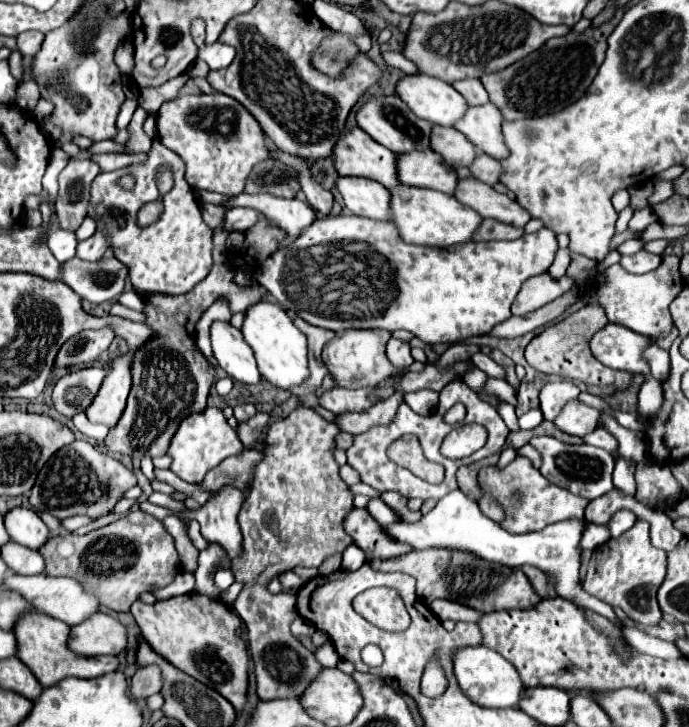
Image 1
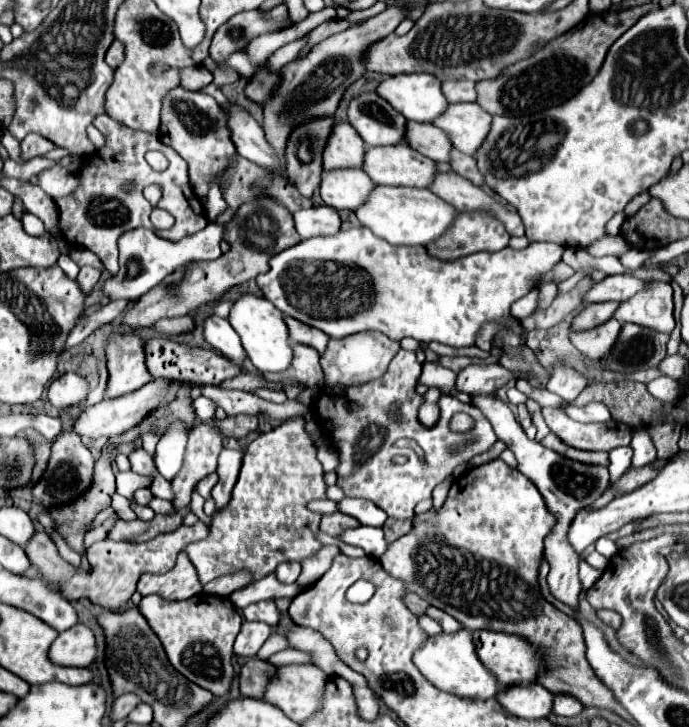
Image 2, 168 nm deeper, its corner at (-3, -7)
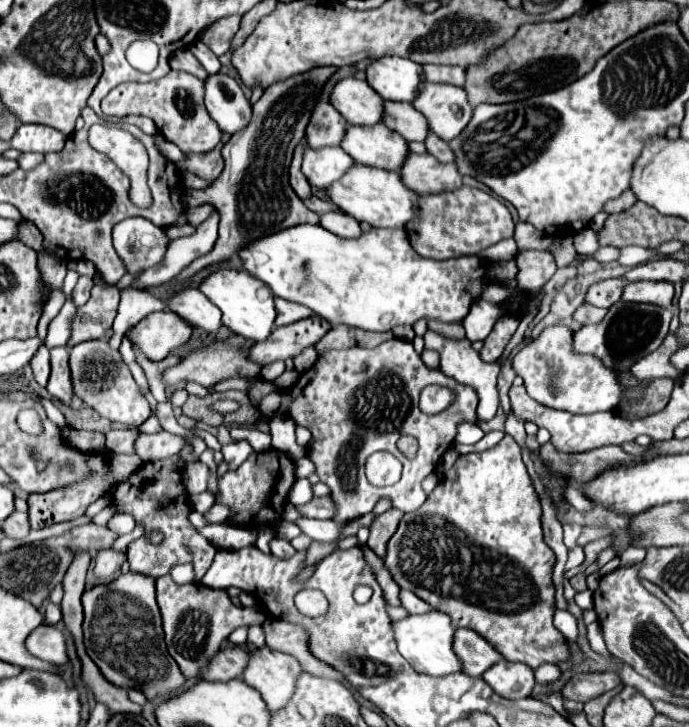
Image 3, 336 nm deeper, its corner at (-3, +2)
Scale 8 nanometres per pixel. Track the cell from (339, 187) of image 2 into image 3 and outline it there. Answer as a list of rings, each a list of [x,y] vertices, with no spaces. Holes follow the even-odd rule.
[[[307,147],[303,151],[303,175],[307,181],[319,189],[325,189],[331,185],[331,181],[337,181],[349,167],[351,157],[343,153],[341,147],[323,147],[323,149],[311,149]]]

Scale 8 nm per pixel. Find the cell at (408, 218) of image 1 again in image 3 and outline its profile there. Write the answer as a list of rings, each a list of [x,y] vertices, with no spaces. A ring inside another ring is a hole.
[[[353,163],[339,181],[335,181],[325,189],[325,193],[341,211],[355,217],[357,221],[365,221],[371,223],[373,227],[389,227],[389,229],[405,227],[407,221],[415,217],[417,199],[419,199],[417,193],[403,187],[397,171],[375,169],[359,163]]]

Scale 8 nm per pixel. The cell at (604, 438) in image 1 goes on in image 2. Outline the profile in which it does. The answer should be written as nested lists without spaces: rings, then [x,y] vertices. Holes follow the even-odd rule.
[[[629,446],[623,448],[613,448],[609,452],[609,474],[611,474],[611,482],[615,484],[631,466],[631,454],[633,450]]]

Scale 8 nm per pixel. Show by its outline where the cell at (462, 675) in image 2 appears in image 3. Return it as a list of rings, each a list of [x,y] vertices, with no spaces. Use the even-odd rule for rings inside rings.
[[[429,611],[421,615],[407,615],[405,619],[391,623],[395,633],[395,643],[399,653],[411,663],[411,667],[419,673],[441,677],[447,673],[461,671],[461,663],[451,649],[451,635],[455,633],[451,619],[441,611]]]

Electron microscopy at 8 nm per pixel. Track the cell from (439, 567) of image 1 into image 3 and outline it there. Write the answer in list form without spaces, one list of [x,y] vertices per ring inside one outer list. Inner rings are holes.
[[[505,435],[495,447],[487,449],[487,451],[477,451],[477,453],[469,453],[469,455],[459,455],[455,465],[445,473],[443,481],[427,495],[427,501],[413,513],[405,513],[395,535],[391,537],[389,545],[387,545],[387,555],[385,555],[385,567],[391,571],[393,581],[401,587],[401,589],[409,589],[413,591],[417,597],[421,597],[425,603],[429,603],[435,611],[443,611],[451,617],[451,623],[455,627],[467,627],[477,631],[481,637],[485,637],[495,649],[499,649],[499,653],[509,659],[509,661],[519,661],[529,665],[531,669],[537,669],[541,663],[549,661],[551,664],[557,665],[561,661],[565,661],[569,657],[567,651],[567,643],[565,637],[555,629],[553,625],[553,613],[555,613],[555,587],[551,583],[551,571],[555,565],[555,553],[545,545],[543,541],[543,531],[541,531],[541,503],[537,493],[533,491],[531,479],[527,475],[527,469],[521,461],[521,447],[515,443],[515,439],[511,435]]]

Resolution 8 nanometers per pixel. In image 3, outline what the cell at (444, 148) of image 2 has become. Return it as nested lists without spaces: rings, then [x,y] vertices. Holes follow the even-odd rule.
[[[383,101],[383,123],[405,141],[425,141],[427,119],[411,103]]]

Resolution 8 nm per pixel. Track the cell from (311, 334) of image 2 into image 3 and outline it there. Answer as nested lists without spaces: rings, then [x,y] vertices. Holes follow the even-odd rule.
[[[275,297],[275,311],[277,311],[277,319],[275,319],[275,325],[277,325],[277,327],[289,325],[289,323],[295,323],[295,321],[299,321],[299,319],[303,319],[303,317],[313,315],[311,309],[307,309],[305,305],[291,303],[291,301],[279,299],[279,297]]]

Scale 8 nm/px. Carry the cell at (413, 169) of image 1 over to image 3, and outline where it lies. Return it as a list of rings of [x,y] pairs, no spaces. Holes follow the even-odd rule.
[[[383,123],[347,125],[341,149],[357,163],[397,171],[407,157],[407,141]]]

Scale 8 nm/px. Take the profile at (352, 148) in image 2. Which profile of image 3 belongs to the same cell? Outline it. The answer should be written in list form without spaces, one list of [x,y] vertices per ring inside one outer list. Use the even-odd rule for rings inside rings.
[[[319,101],[313,107],[311,121],[305,131],[305,141],[311,149],[339,145],[343,139],[345,127],[347,127],[347,121],[343,121],[343,117],[339,117],[339,113],[327,101]]]

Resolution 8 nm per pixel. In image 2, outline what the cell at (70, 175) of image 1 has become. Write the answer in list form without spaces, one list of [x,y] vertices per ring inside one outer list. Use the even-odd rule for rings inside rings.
[[[53,166],[49,170],[43,170],[39,174],[39,186],[45,190],[45,194],[49,194],[53,200],[65,198],[69,194],[73,194],[79,186],[79,180],[67,172],[61,166]]]

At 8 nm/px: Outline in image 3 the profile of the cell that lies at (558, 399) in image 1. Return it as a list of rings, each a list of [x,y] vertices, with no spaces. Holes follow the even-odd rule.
[[[617,301],[615,305],[609,307],[607,315],[599,325],[583,325],[579,331],[573,335],[575,351],[581,353],[595,353],[597,357],[603,359],[605,365],[611,365],[613,369],[625,371],[629,365],[635,361],[643,359],[649,353],[655,351],[665,335],[669,333],[669,323],[671,323],[671,309],[659,307],[659,305],[649,305],[649,303],[629,303],[629,301]],[[647,325],[649,325],[649,335],[647,335]]]

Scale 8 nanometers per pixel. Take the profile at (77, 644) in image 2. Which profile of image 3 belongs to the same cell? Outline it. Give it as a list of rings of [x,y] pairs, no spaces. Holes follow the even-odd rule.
[[[39,625],[25,639],[25,647],[33,657],[37,657],[41,661],[49,661],[53,665],[65,665],[67,663],[63,633],[57,627]]]

